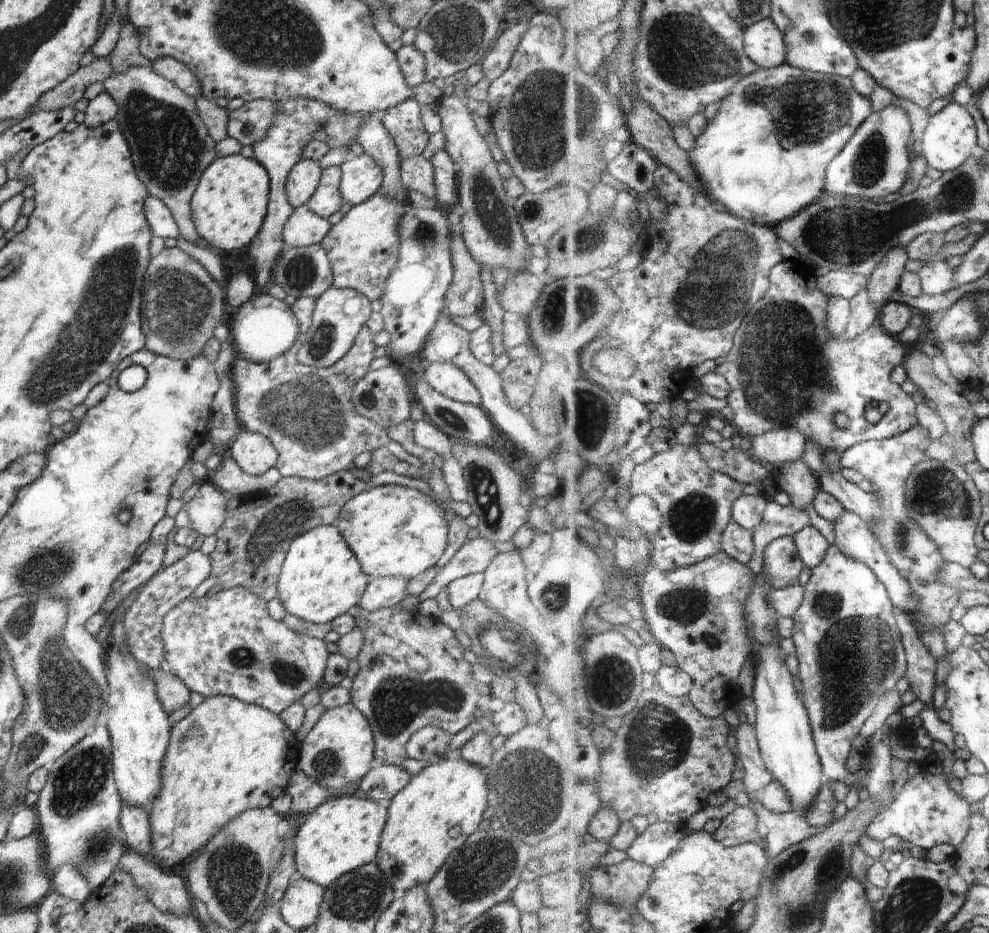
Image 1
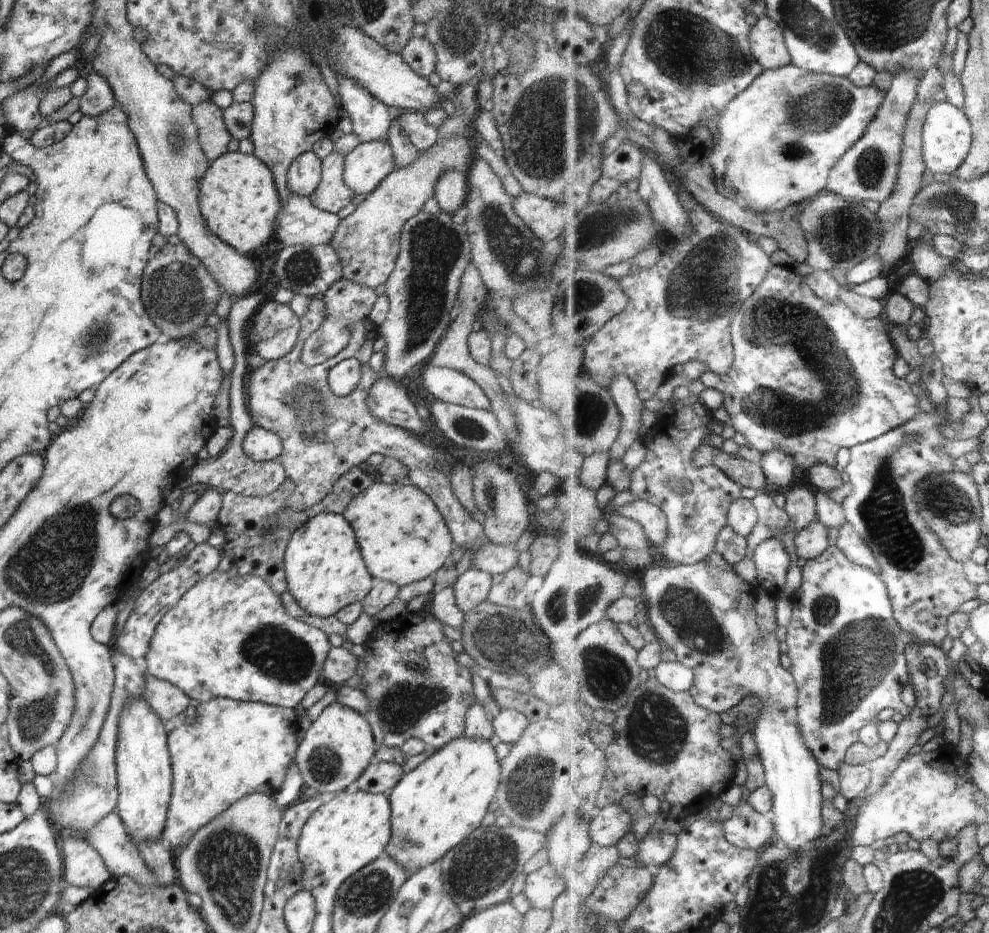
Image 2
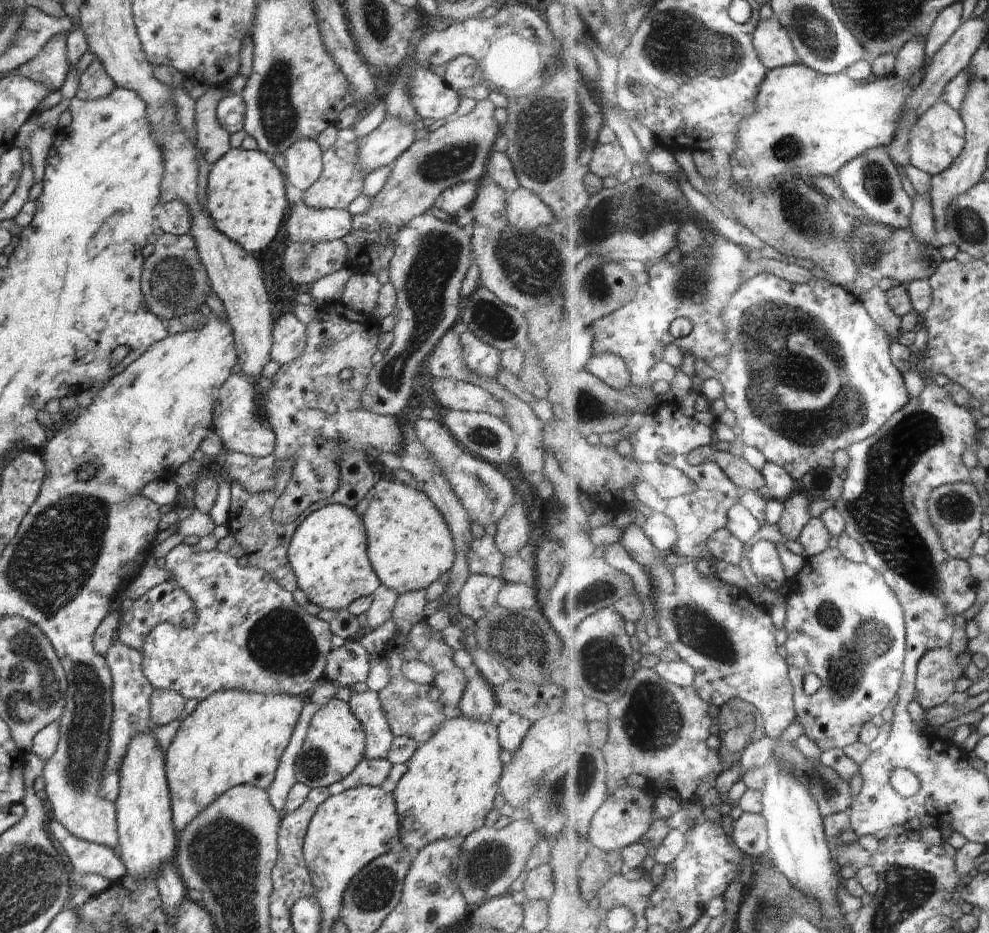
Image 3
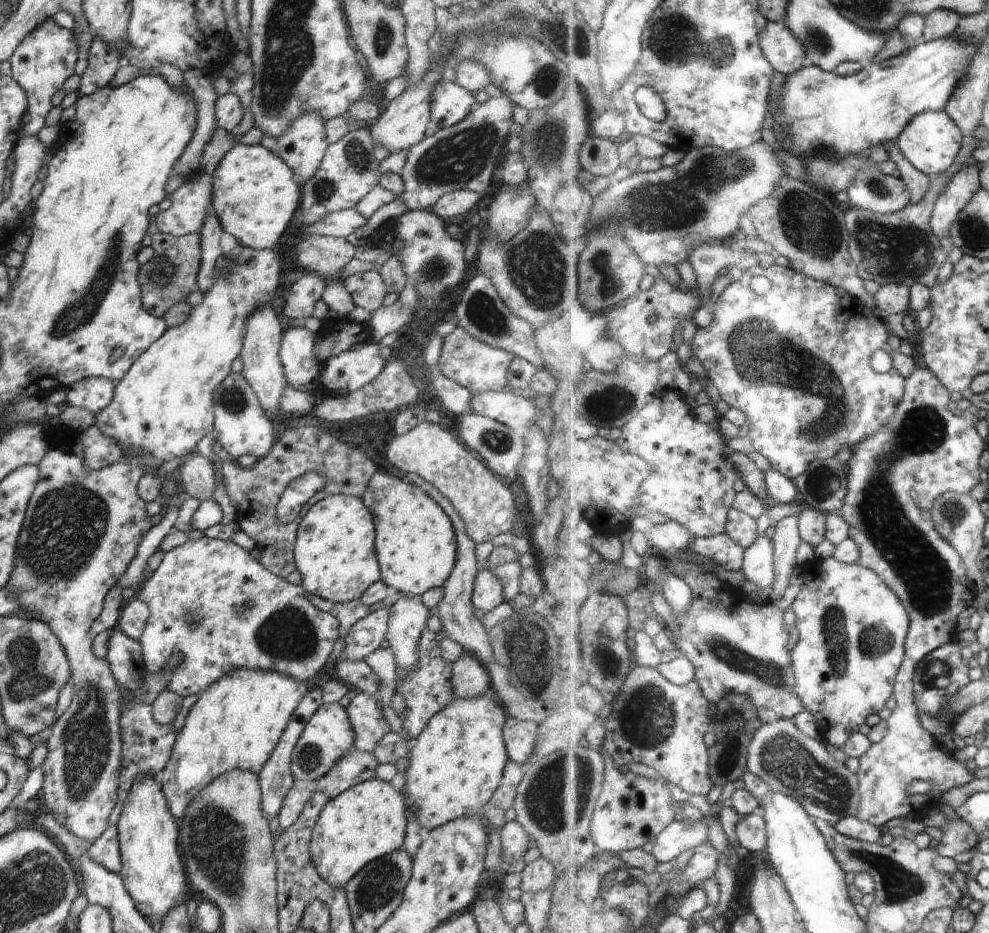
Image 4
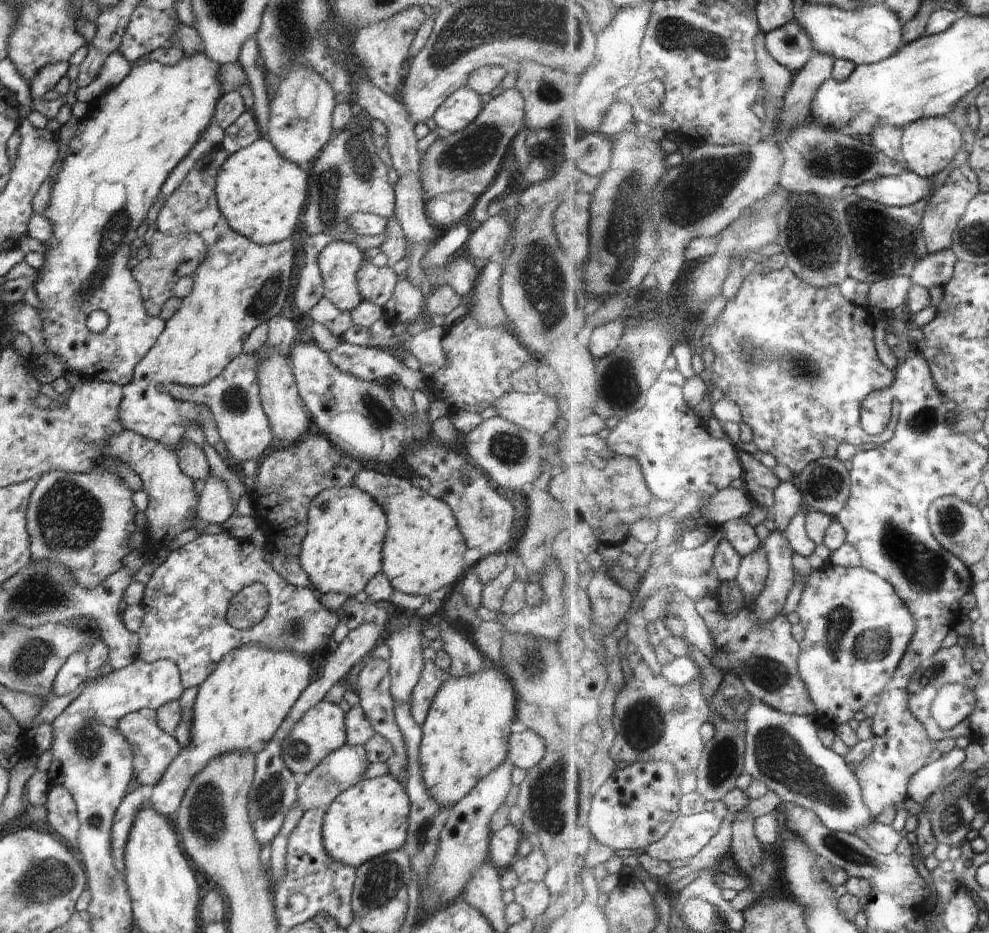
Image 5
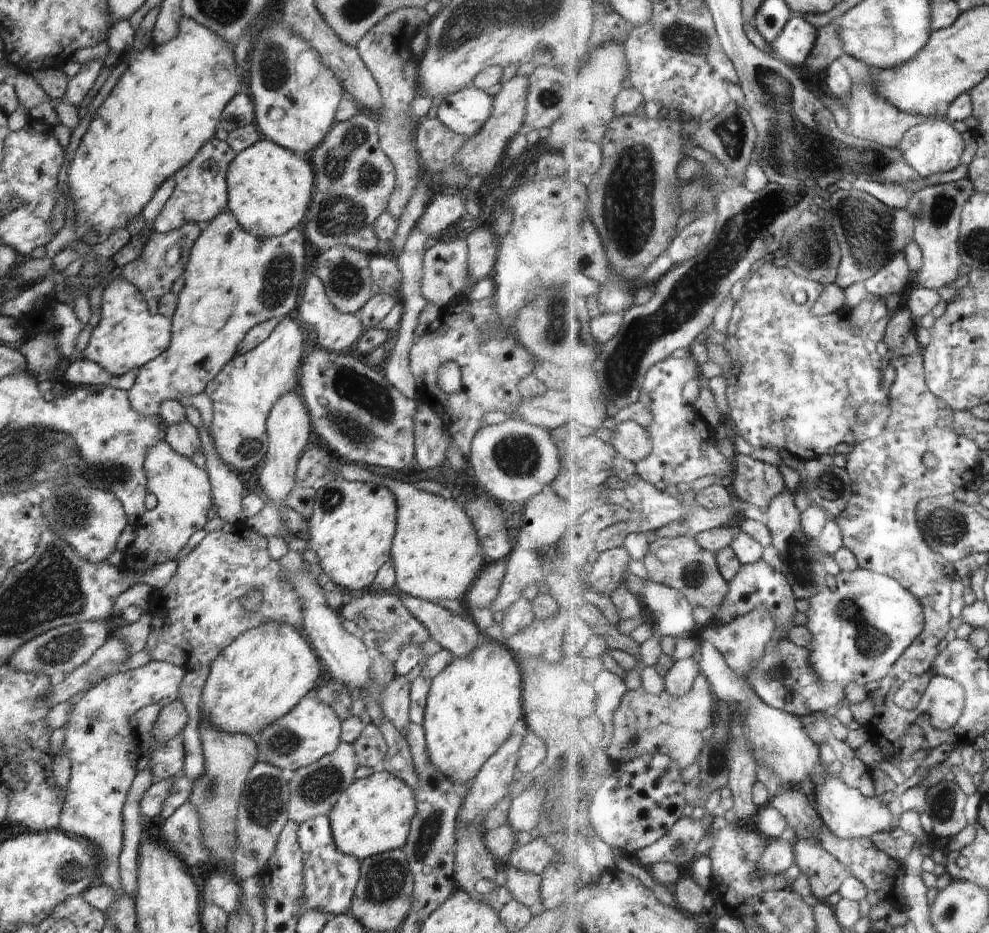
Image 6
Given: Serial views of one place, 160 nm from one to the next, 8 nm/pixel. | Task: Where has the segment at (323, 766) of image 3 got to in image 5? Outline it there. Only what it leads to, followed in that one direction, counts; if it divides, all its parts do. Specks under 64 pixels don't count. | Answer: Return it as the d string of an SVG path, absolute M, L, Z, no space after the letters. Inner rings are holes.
M320 701L316 703L291 729L289 736L281 742L285 765L294 773L308 774L314 770L331 752L347 743L345 712L334 703Z

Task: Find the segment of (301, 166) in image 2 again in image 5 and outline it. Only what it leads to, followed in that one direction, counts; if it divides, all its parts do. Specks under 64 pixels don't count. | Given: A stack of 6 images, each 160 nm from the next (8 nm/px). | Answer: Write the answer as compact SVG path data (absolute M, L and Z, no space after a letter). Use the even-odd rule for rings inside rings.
M294 65L281 77L277 90L268 96L270 116L266 138L285 159L308 169L335 133L331 122L337 102L330 83L316 71Z

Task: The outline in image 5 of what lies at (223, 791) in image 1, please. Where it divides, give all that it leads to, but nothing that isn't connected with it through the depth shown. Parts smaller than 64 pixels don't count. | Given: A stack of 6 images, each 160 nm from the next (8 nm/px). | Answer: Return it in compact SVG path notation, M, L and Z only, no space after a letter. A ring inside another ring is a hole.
M239 647L231 650L218 666L208 675L208 678L198 687L195 698L194 716L190 731L188 746L181 747L180 752L164 771L160 782L148 788L147 800L159 813L172 819L182 802L192 779L217 756L232 751L248 751L256 756L271 741L274 733L280 728L288 711L304 689L311 683L311 659L294 655L290 651L271 651L258 647Z

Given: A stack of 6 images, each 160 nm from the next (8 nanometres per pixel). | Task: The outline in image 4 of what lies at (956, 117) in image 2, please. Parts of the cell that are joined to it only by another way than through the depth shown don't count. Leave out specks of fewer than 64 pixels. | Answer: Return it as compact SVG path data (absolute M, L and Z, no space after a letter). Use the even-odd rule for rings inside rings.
M947 109L923 112L916 117L896 141L908 160L922 172L932 178L947 173L957 161L960 151L963 149L965 134Z

